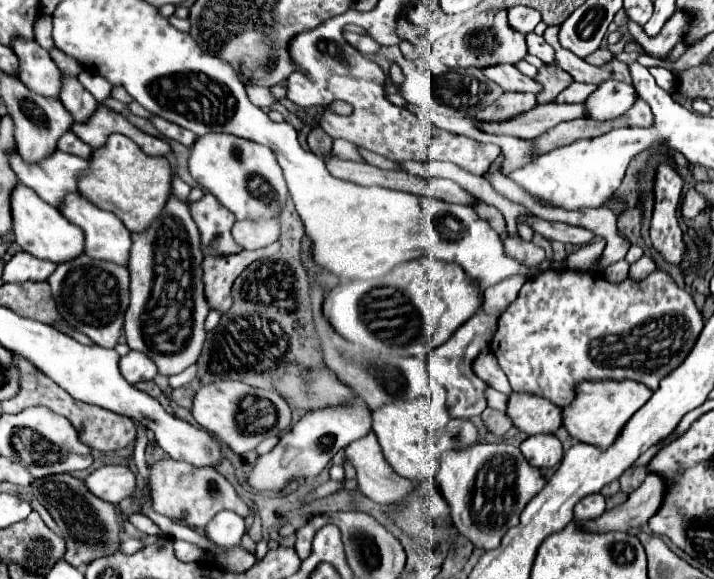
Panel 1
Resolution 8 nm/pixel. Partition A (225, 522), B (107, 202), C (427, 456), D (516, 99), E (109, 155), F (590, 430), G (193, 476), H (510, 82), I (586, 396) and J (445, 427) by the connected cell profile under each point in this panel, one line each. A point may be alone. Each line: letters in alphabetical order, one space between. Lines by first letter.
A
B E
C J
D
F I
G
H

